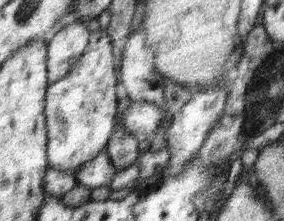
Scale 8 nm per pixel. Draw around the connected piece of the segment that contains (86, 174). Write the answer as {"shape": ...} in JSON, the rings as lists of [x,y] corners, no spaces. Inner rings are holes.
{"shape":[[[103,150],[95,159],[87,162],[82,168],[74,172],[74,175],[80,186],[102,189],[103,187],[108,188],[116,173],[117,170],[111,163],[108,151]]]}

